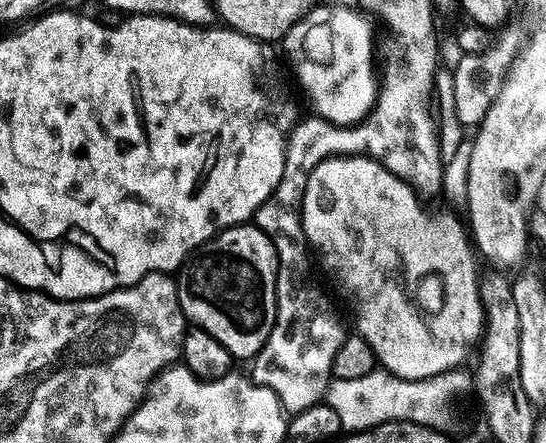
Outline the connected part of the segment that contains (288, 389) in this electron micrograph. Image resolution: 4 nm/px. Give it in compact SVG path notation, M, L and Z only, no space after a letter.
M278 270L276 278L276 318L264 346L253 357L254 383L267 388L282 404L283 412L293 414L323 403L330 386L333 358L348 337L338 321L338 312L326 292L304 270Z

